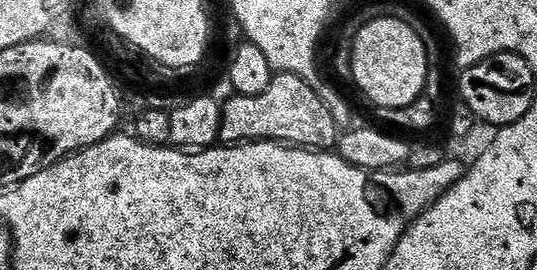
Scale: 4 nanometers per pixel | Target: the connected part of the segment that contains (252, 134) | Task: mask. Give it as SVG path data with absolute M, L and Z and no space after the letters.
M274 74L271 85L263 89L255 97L246 95L230 94L229 100L221 103L221 134L220 142L225 145L238 143L260 143L262 141L288 141L290 144L306 149L333 149L337 146L339 132L336 127L331 109L319 97L319 93L310 87L305 80L298 75Z

